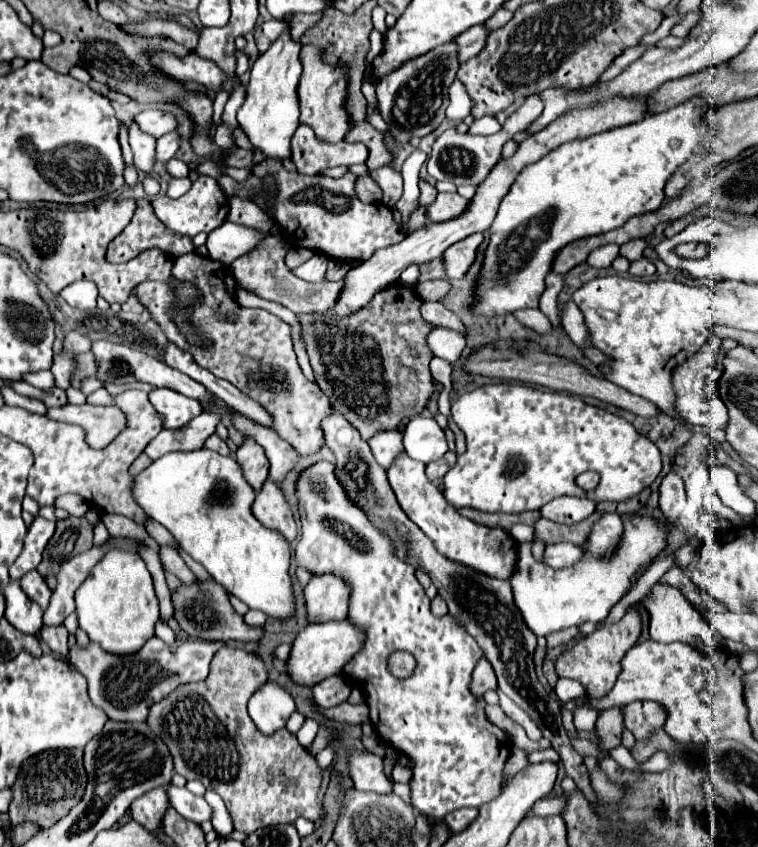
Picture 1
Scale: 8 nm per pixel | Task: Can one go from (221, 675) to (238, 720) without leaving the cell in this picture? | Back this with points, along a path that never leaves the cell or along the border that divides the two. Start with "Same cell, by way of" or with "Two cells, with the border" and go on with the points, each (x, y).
Same cell, by way of (233, 697)

